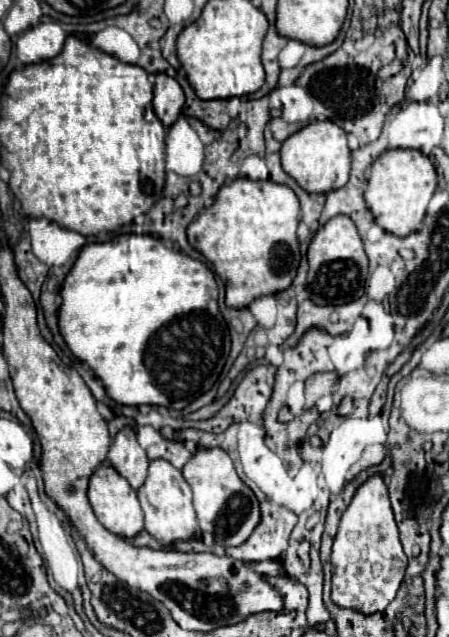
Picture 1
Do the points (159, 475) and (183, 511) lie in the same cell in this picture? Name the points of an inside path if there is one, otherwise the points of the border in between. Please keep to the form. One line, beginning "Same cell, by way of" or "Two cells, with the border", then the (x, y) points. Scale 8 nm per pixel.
Same cell, by way of (168, 487), (182, 511)

